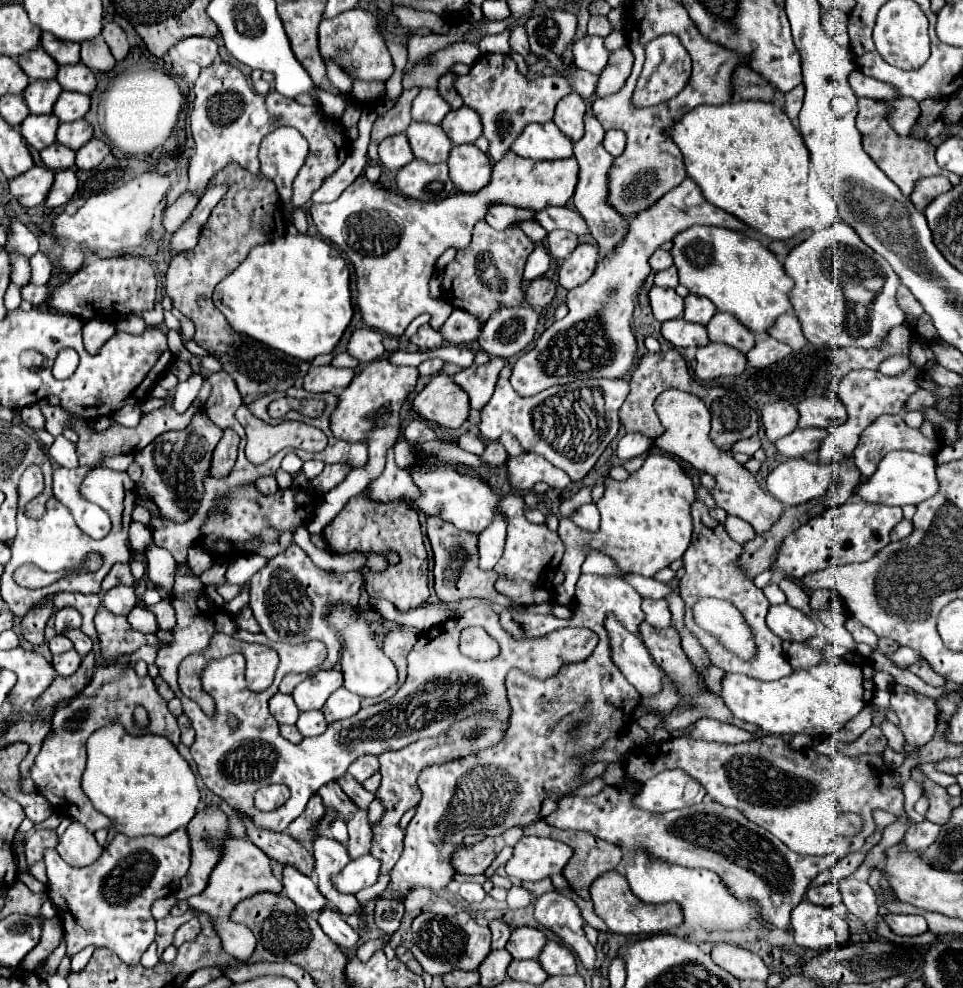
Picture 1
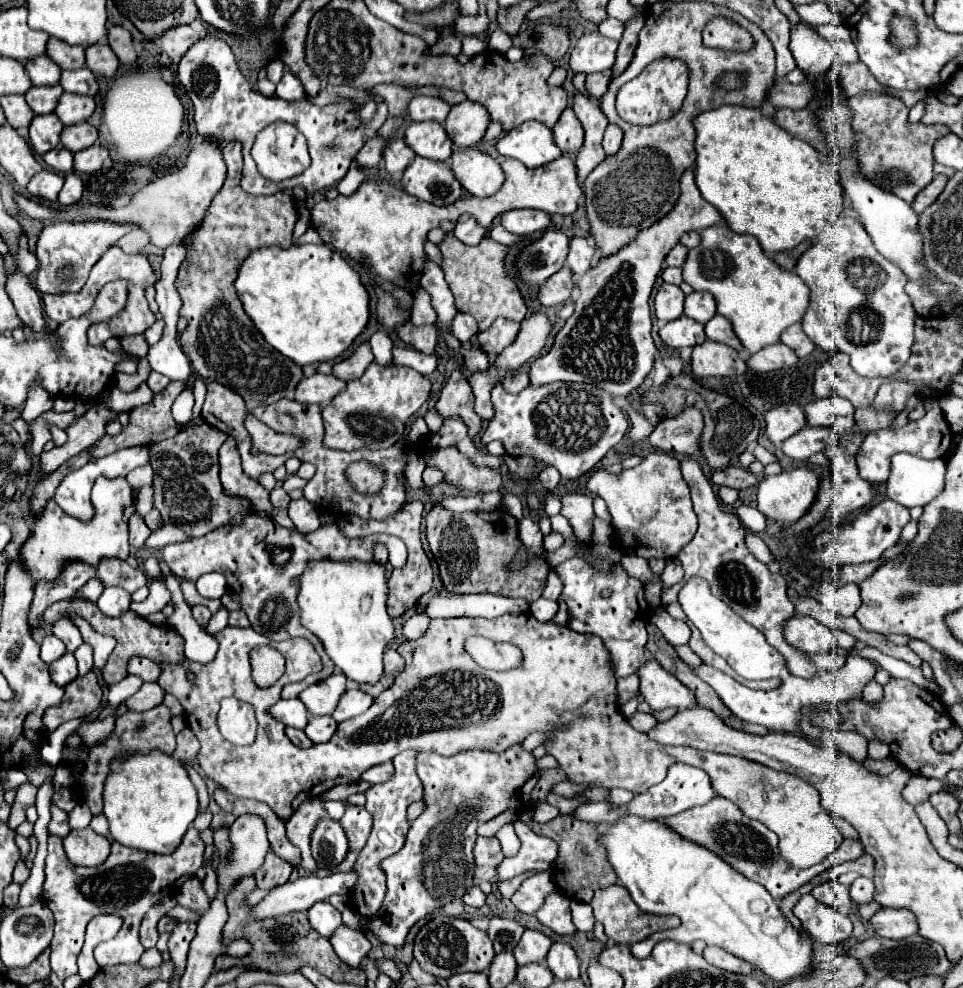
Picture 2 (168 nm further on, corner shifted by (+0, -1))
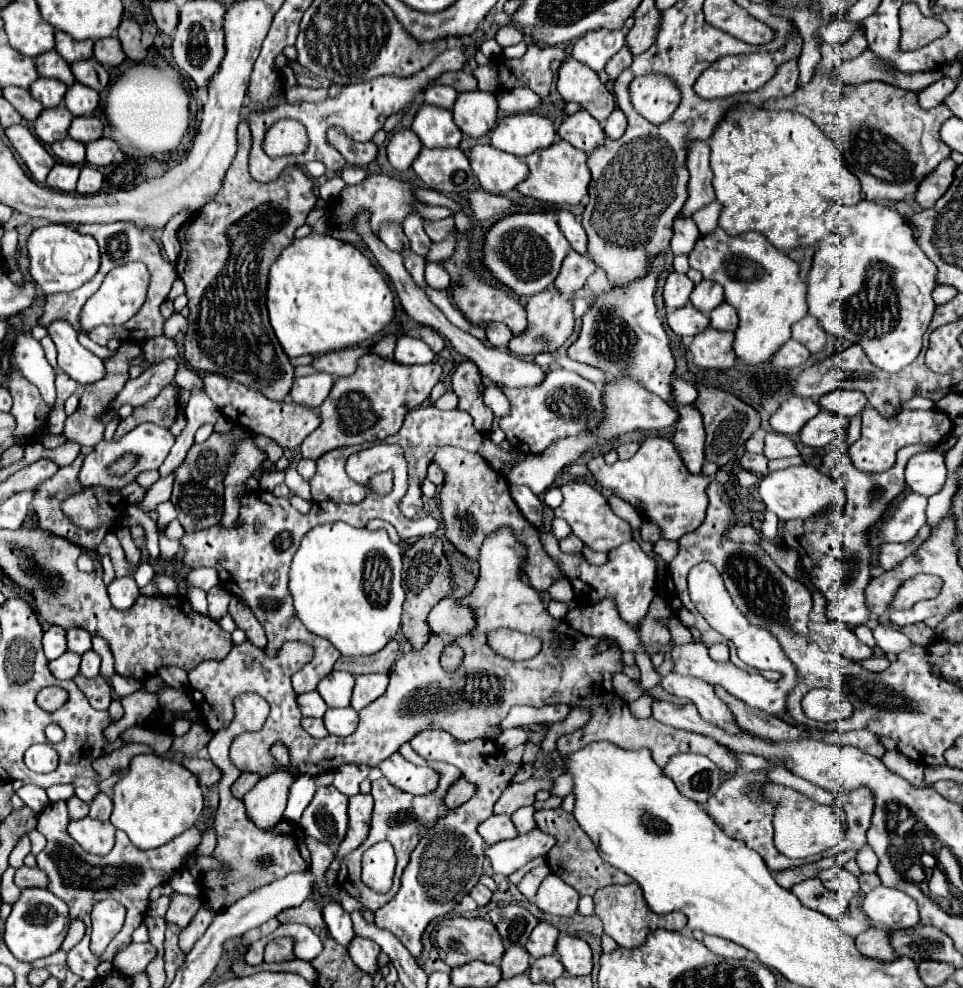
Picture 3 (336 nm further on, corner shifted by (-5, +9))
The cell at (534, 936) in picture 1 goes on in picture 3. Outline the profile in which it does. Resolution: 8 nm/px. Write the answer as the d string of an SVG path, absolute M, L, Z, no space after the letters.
M538 923L534 927L534 933L530 935L530 941L526 943L526 951L538 959L538 957L544 957L544 955L550 955L556 947L556 941L558 941L558 929L552 927L550 923Z

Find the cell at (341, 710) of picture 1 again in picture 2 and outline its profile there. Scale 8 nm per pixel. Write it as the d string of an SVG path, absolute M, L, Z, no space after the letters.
M351 685L345 691L345 695L341 697L341 701L339 701L339 705L337 705L335 713L333 713L333 719L337 719L339 723L347 721L351 717L357 717L357 715L365 713L371 705L373 705L373 697L363 693L359 687Z

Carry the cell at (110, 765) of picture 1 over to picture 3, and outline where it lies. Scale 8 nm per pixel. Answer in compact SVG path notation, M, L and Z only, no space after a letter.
M136 755L126 775L114 787L114 811L110 823L124 831L138 849L156 849L196 825L204 799L194 773L184 765L158 755Z

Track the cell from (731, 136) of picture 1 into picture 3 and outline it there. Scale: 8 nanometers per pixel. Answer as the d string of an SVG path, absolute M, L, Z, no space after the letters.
M734 105L734 109L728 109L728 113L716 125L716 129L714 129L708 143L710 143L710 149L712 149L712 155L710 155L710 167L712 167L712 173L714 173L712 185L714 185L714 191L716 191L716 201L722 205L718 223L728 235L740 235L740 233L746 233L746 231L760 231L780 251L814 245L826 235L824 215L826 215L826 209L830 205L834 205L834 203L838 203L838 205L856 205L858 201L862 201L860 183L858 183L856 175L852 175L846 169L846 165L842 163L838 145L834 145L834 141L830 141L830 137L826 137L814 123L810 123L806 117L800 117L798 113L792 113L792 111L764 111L764 109L754 107L754 105Z

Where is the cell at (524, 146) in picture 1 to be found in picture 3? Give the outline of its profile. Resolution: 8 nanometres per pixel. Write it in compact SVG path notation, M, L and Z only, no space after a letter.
M518 113L504 117L492 131L492 145L516 157L526 157L554 143L554 123L538 113Z

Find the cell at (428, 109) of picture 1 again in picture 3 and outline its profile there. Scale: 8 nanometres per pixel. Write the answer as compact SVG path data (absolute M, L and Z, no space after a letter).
M430 85L424 91L424 103L436 105L436 107L442 107L442 109L452 109L456 95L458 93L454 89L450 89L448 85Z

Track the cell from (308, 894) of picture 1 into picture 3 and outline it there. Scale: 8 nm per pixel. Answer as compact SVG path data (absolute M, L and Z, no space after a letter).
M332 901L332 903L328 903L328 905L322 907L322 917L324 917L324 921L326 921L328 933L330 933L340 945L348 947L348 943L350 943L352 937L354 937L350 913L346 913L340 903Z

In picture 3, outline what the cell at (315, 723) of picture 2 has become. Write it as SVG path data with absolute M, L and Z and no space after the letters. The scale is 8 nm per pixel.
M352 707L328 709L324 715L324 725L330 735L346 737L346 735L354 733L354 729L358 725L358 713Z

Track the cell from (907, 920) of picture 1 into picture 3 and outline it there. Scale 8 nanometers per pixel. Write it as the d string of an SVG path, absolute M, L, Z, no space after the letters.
M884 885L866 895L862 909L876 925L884 925L890 931L916 927L920 921L916 901L906 893Z

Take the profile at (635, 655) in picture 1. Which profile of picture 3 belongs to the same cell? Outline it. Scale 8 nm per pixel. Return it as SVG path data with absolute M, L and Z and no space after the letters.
M670 673L662 677L662 687L676 695L676 697L686 697L690 699L696 707L702 719L716 723L728 731L738 731L738 725L730 713L730 709L716 697L714 689L706 685L706 681L698 681L696 677L682 677L678 673Z

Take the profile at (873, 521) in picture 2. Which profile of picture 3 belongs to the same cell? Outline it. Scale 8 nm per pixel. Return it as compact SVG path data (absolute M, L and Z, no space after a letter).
M908 493L896 503L894 513L882 521L882 539L886 543L906 543L926 523L926 497Z

